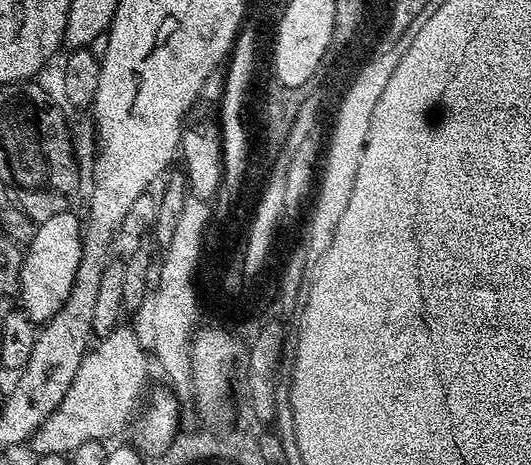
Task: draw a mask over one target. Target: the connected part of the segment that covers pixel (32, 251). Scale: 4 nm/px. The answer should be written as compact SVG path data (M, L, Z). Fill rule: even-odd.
M72 210L59 212L54 214L54 218L42 222L42 226L38 226L34 238L29 242L28 249L24 251L24 261L20 263L18 269L19 307L33 322L43 322L58 314L58 310L62 310L62 302L66 302L70 294L70 286L74 286L74 274L78 274L82 258L82 220L81 217L76 217L74 212Z

